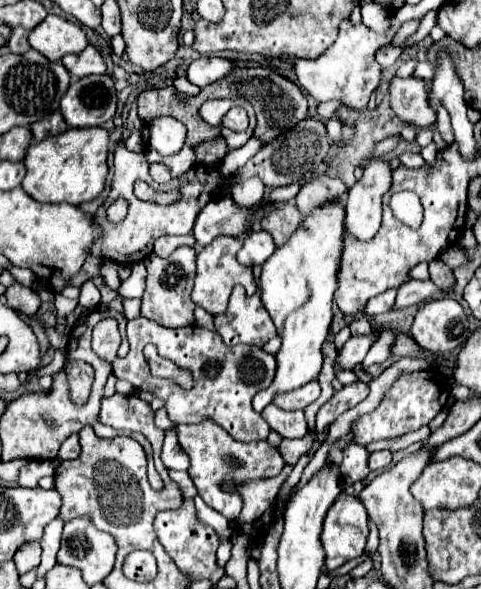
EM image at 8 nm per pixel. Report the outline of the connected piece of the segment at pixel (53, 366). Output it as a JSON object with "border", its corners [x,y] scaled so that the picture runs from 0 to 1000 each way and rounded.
{"border":[[[114,594],[114,603],[108,615],[89,621],[81,626],[75,626],[60,633],[60,637],[77,637],[79,640],[87,640],[94,637],[110,637],[112,633],[123,632],[131,625],[133,620],[133,601],[125,594]]]}

